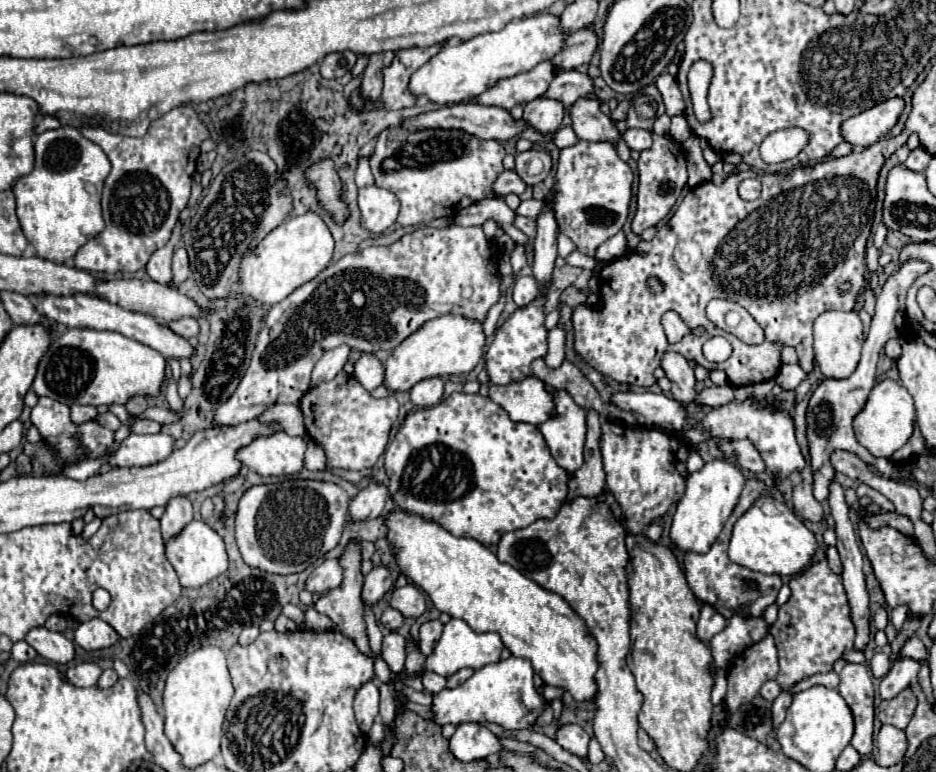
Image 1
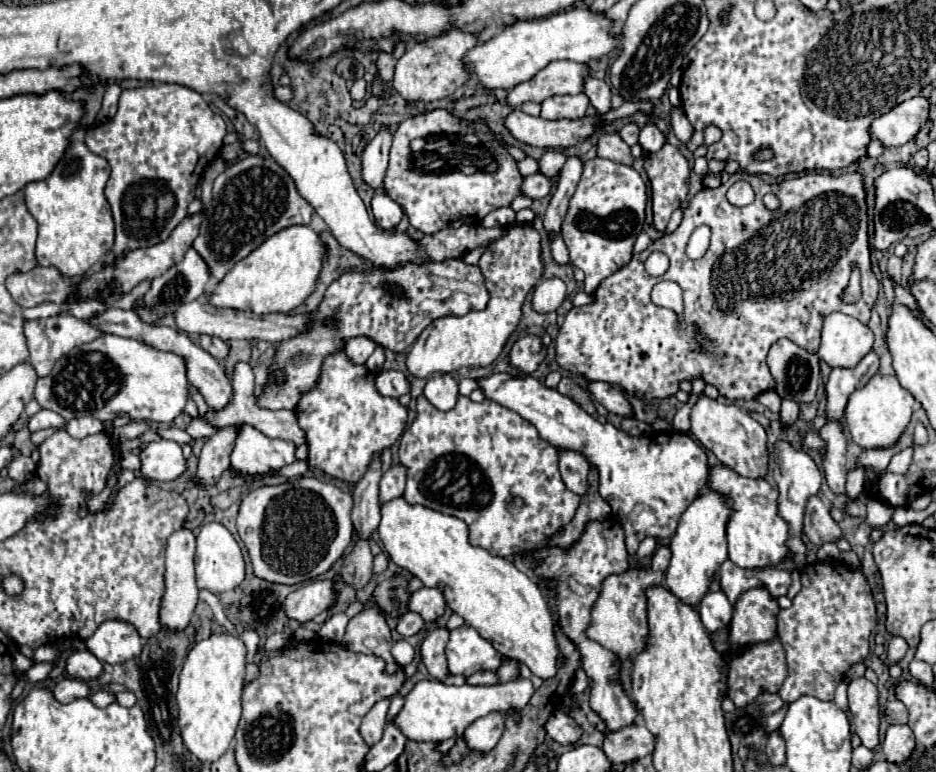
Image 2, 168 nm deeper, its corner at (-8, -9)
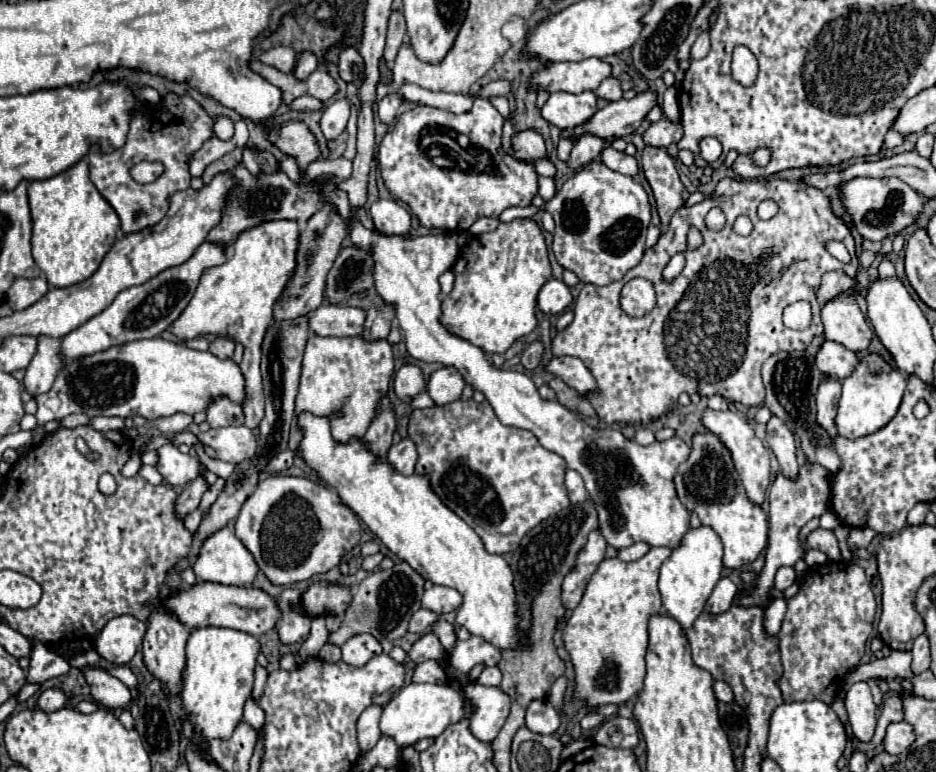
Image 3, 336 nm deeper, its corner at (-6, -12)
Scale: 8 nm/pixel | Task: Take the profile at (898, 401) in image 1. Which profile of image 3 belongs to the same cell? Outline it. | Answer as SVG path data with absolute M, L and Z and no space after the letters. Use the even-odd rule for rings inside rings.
M875 354L865 356L857 366L855 374L843 380L843 394L841 394L837 418L835 418L839 434L843 438L855 440L855 438L875 434L877 430L887 426L901 406L905 386L907 386L907 378L903 378L903 374L891 368L885 360L881 360Z

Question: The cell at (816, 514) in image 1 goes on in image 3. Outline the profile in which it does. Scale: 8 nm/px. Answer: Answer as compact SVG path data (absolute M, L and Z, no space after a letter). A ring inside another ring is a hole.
M823 528L813 530L807 536L807 544L809 544L809 548L817 548L817 550L825 552L829 556L829 560L839 560L841 558L837 538L835 538L835 534L831 530L823 530Z

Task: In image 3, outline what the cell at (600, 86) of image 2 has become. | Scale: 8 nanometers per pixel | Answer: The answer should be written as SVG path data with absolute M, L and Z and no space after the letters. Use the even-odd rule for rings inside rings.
M607 78L599 84L599 88L595 90L595 96L597 98L603 98L607 102L613 102L613 100L619 100L621 98L621 88L619 88L619 82L615 78Z

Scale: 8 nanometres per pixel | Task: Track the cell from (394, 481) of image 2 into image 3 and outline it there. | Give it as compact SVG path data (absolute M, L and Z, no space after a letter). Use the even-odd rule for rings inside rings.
M403 438L399 444L393 444L389 454L387 454L387 462L399 474L405 474L405 476L413 474L413 468L415 468L415 462L417 462L415 444L409 438Z

